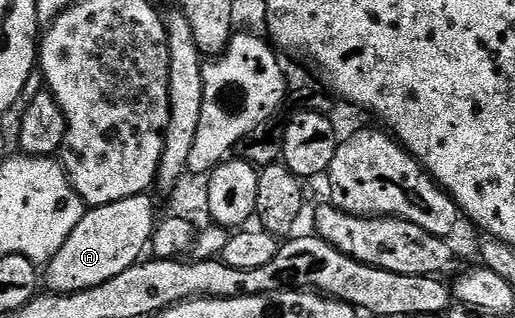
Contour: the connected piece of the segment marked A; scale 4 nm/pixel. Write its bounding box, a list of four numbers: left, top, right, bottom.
[46,194,158,294]

